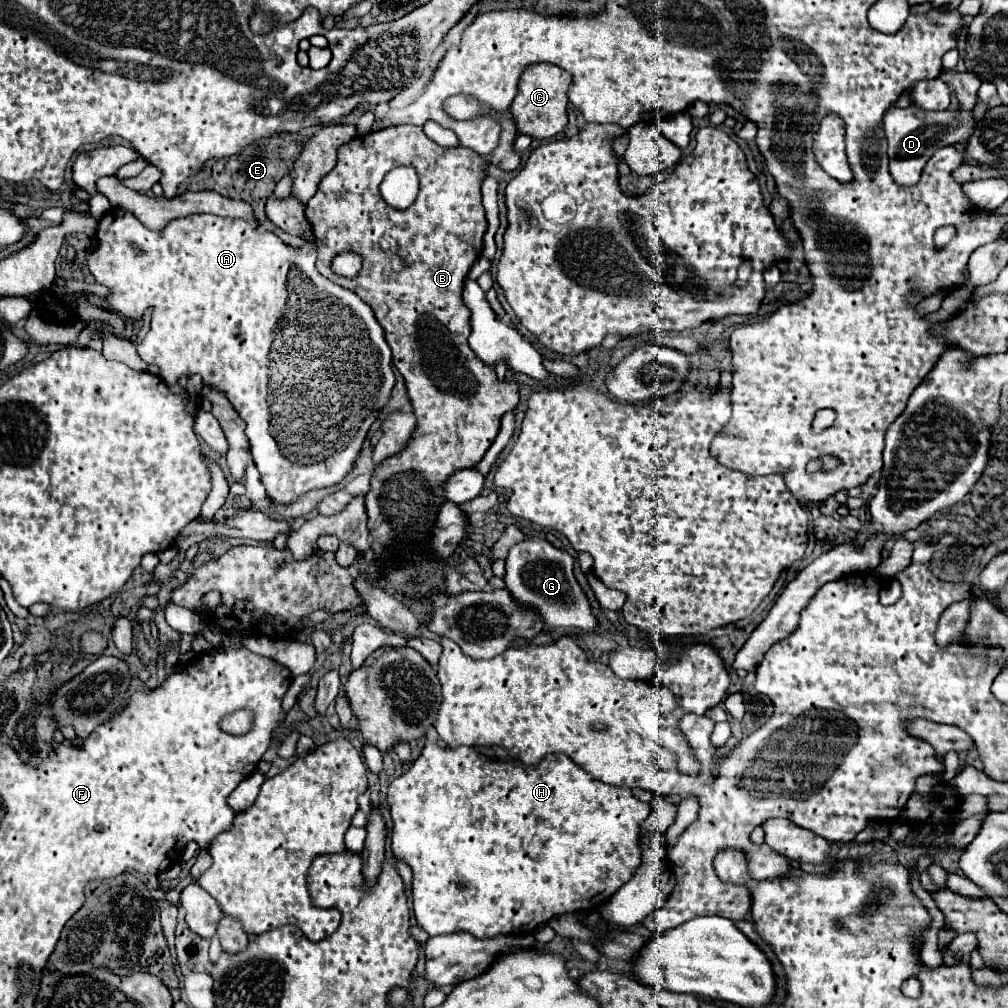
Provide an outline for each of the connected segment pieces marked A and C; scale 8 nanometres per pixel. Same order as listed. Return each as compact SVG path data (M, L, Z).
M111 209L109 215L103 215L97 227L97 249L89 255L89 271L97 279L97 283L111 289L111 295L107 297L107 307L115 313L121 313L127 319L141 319L143 311L147 307L153 307L151 315L151 329L145 335L143 341L135 343L139 357L149 363L157 365L161 369L161 379L171 387L177 383L181 375L195 375L199 373L201 379L207 385L215 385L219 391L225 393L229 403L235 407L239 417L247 423L247 437L251 443L251 455L253 461L261 473L261 481L267 489L267 497L273 503L295 503L303 493L309 493L313 489L323 489L341 483L347 473L355 467L355 461L361 453L363 441L367 437L367 431L377 421L379 411L387 405L391 399L391 391L395 385L395 375L391 369L391 349L385 341L383 329L377 323L371 307L363 303L353 291L347 291L331 281L327 281L317 269L317 249L313 241L307 241L303 247L295 249L283 243L275 233L271 231L259 231L257 227L249 225L243 219L231 219L231 217L219 217L219 215L191 215L173 219L163 227L161 231L147 229L133 213L127 213L125 209Z
M537 63L537 65L529 65L525 69L525 73L521 75L519 81L519 93L511 103L511 117L515 121L517 133L519 135L529 135L535 139L551 139L557 133L563 133L567 127L567 91L571 87L573 77L561 69L555 67L551 63Z

